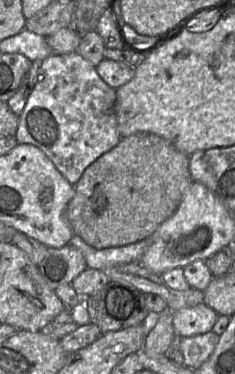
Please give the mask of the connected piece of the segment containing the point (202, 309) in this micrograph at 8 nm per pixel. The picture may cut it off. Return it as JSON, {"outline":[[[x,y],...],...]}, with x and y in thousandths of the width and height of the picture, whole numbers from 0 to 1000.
{"outline":[[[868,810],[736,832],[745,896],[779,904],[902,885],[928,842]]]}

